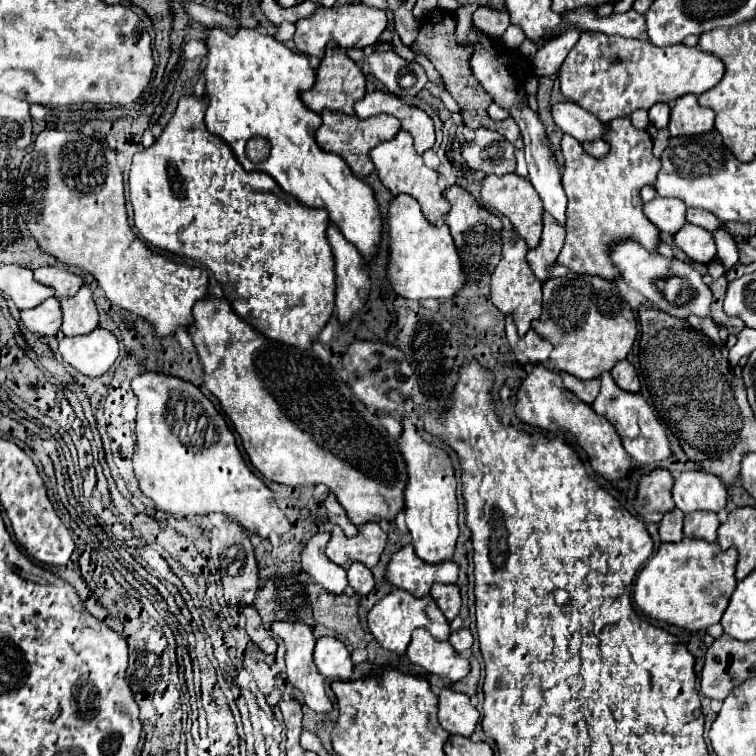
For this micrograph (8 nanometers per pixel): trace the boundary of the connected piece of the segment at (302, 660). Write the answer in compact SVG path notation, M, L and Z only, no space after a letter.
M275 622L271 624L271 630L275 632L275 636L279 636L285 646L287 646L287 654L285 654L285 662L287 662L287 678L293 686L297 686L303 692L305 704L315 710L315 712L331 712L331 700L325 692L325 678L319 674L319 670L313 664L313 648L315 648L315 636L311 632L311 628L303 622Z

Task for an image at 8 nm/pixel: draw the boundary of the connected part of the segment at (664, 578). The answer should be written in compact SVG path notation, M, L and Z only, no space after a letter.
M683 536L679 542L663 542L635 580L635 604L653 620L667 622L691 632L705 630L707 626L721 620L729 604L737 584L735 564L735 548L721 550L717 542L687 536Z

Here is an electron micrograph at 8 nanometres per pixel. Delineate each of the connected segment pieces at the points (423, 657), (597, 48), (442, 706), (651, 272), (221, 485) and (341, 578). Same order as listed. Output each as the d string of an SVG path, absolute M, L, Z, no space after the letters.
M423 630L413 632L407 656L413 664L441 678L449 678L451 682L465 678L471 670L469 660L463 654L455 652L449 642L437 642L429 632Z
M581 32L581 38L577 40L577 44L571 48L565 62L561 64L557 78L559 78L561 94L567 100L589 110L599 120L609 122L615 118L629 116L631 112L635 112L639 108L649 110L657 102L673 104L675 98L683 96L683 94L699 96L699 94L707 92L709 88L713 88L721 80L723 72L725 72L725 66L717 56L701 52L699 48L689 48L685 44L655 48L653 44L641 42L637 38L621 38L621 36L613 36L613 34L603 34L603 32Z
M441 690L439 694L439 724L449 734L471 736L479 720L479 710L471 706L467 694Z
M633 240L619 242L619 246L615 246L615 250L611 252L611 260L619 268L625 284L629 288L639 290L653 308L667 312L669 316L675 316L675 318L689 318L689 316L709 318L711 316L713 294L709 286L703 282L701 272L697 272L689 262L681 262L677 258L669 260L661 254L647 252L641 244Z
M145 372L141 376L135 376L131 386L139 400L135 428L137 452L133 456L133 468L141 492L147 498L151 498L157 504L157 508L179 516L219 512L235 520L245 530L259 534L261 538L269 538L271 534L283 536L291 530L291 522L279 510L273 492L249 470L227 422L197 386L181 378L157 372Z
M319 532L315 534L305 550L301 552L301 566L303 572L315 580L317 584L321 584L325 590L333 592L333 594L343 594L347 588L347 578L345 578L345 568L337 566L335 562L331 562L325 554L327 542L329 542L329 534L327 532Z

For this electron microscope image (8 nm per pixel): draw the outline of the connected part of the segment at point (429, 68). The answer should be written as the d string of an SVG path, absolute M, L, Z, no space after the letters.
M415 54L415 62L419 62L423 68L425 68L425 72L427 72L427 76L429 76L429 80L431 82L435 82L435 84L441 84L444 86L444 83L441 82L441 76L435 72L435 68L433 68L433 64L425 58L425 56L421 56L421 54Z

